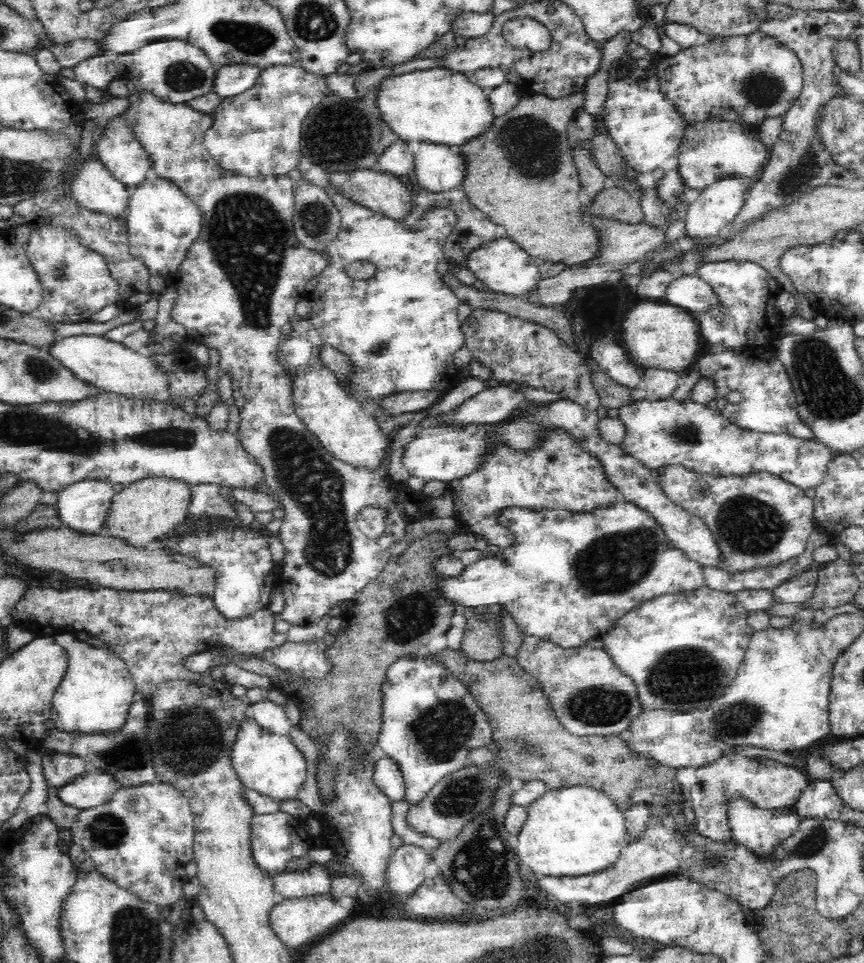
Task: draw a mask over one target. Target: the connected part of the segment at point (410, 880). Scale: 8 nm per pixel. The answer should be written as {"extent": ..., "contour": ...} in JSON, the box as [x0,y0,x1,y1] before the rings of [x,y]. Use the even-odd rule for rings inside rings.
{"extent":[383,842,434,894],"contour":[[[403,842],[390,852],[383,870],[385,889],[392,893],[410,894],[426,878],[426,866],[434,862],[434,854],[418,844]]]}

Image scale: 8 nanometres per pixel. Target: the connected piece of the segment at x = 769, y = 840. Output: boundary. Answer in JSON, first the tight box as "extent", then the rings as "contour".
{"extent":[726,791,801,853],"contour":[[[736,791],[727,798],[726,812],[732,837],[736,841],[740,841],[740,843],[746,843],[754,851],[764,851],[764,853],[771,851],[771,848],[781,838],[791,835],[796,831],[801,818],[796,803],[780,805],[779,807],[758,807],[742,791]]]}

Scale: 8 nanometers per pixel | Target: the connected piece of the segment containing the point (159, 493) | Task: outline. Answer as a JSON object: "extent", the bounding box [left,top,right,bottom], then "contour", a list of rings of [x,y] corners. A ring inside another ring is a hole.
{"extent":[106,475,193,545],"contour":[[[148,475],[148,478],[130,482],[115,494],[106,525],[112,535],[124,538],[130,543],[152,545],[152,540],[172,530],[188,516],[193,488],[190,482],[173,478],[172,475]]]}

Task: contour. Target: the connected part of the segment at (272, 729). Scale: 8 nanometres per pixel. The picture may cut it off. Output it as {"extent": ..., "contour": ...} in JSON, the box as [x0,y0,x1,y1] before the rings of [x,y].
{"extent":[250,700,292,735],"contour":[[[270,700],[253,704],[250,716],[260,726],[264,727],[270,734],[288,735],[292,724],[286,716],[282,704],[274,704]]]}

